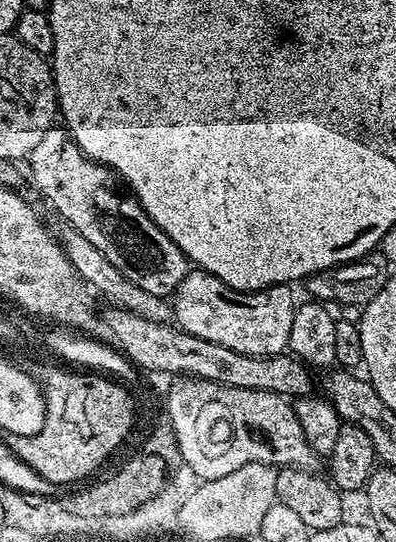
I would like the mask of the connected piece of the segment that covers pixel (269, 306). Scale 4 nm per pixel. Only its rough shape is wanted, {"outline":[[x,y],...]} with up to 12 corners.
{"outline":[[191,270],[173,293],[183,331],[237,354],[288,351],[286,284],[238,292]]}

